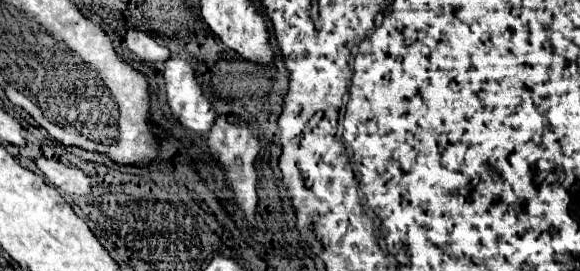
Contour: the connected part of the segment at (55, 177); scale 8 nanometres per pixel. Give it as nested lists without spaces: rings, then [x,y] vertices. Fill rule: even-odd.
[[[43,157],[35,159],[35,163],[55,187],[61,187],[63,193],[69,193],[69,195],[89,195],[91,193],[91,179],[81,169],[67,167],[59,161],[49,161]]]

